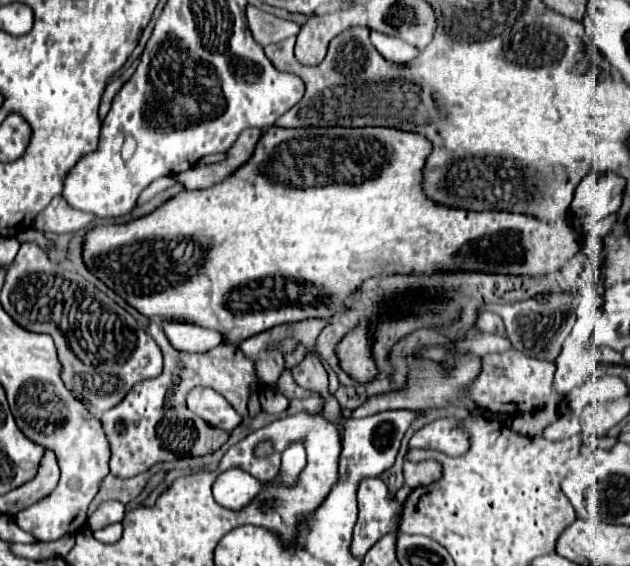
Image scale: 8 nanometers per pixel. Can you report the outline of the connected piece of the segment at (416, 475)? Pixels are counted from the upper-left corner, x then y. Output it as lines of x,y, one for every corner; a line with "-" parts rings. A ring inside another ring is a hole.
423,460
423,462
405,462
405,484
409,488
429,486
441,478
441,464
437,460

